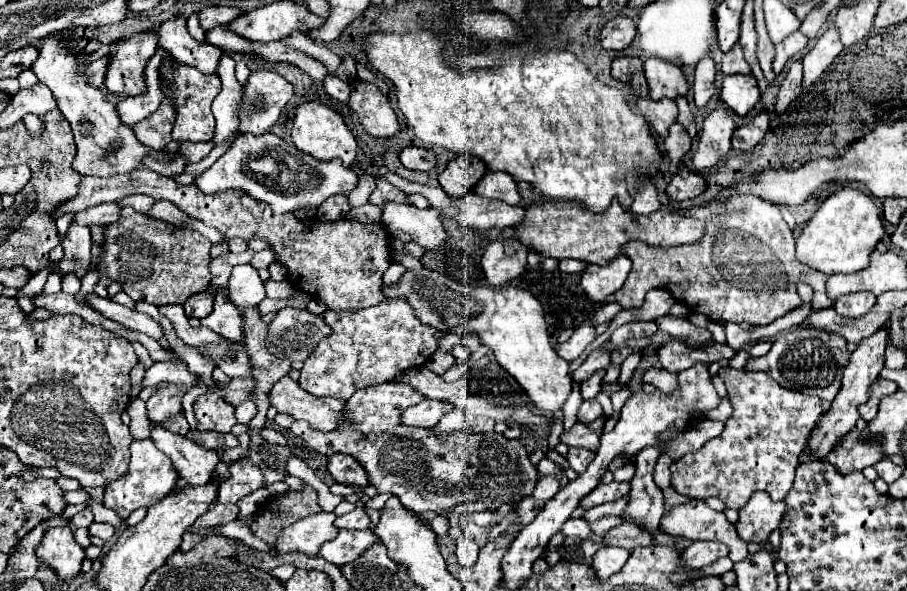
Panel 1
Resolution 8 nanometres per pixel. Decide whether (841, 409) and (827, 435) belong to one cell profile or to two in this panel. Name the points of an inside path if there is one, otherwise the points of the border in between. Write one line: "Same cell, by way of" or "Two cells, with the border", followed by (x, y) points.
Same cell, by way of (830, 425), (830, 436)

